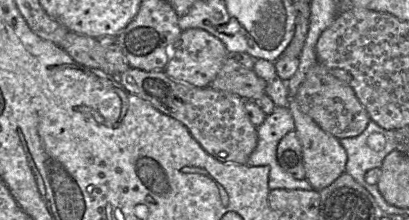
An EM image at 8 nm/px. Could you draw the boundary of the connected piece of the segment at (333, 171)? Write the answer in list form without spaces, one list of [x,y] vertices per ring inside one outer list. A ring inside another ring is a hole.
[[[295,97],[290,98],[289,110],[295,122],[294,130],[297,132],[302,145],[305,179],[315,190],[320,191],[329,186],[345,171],[346,150],[338,138],[322,130],[314,120],[300,110]]]

